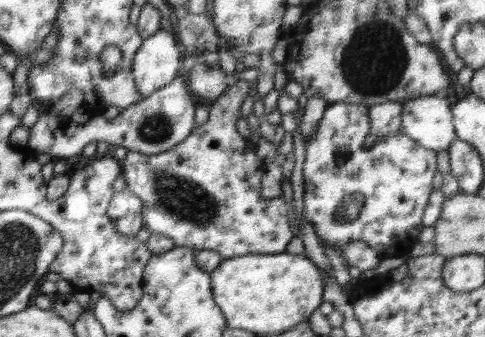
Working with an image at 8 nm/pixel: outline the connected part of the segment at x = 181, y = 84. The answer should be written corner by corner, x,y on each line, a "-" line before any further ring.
178,76
165,87
151,93
149,97
138,101
128,109
121,110
119,116
112,121
107,121
102,116
94,116
88,123
77,125
67,121
63,115
44,109
30,133
28,147
37,154
48,153
55,160
81,154
83,149
93,141
105,141
111,144
113,149
121,147
144,155
157,155
173,149
191,134
191,130
195,127
195,109
195,100
187,81

